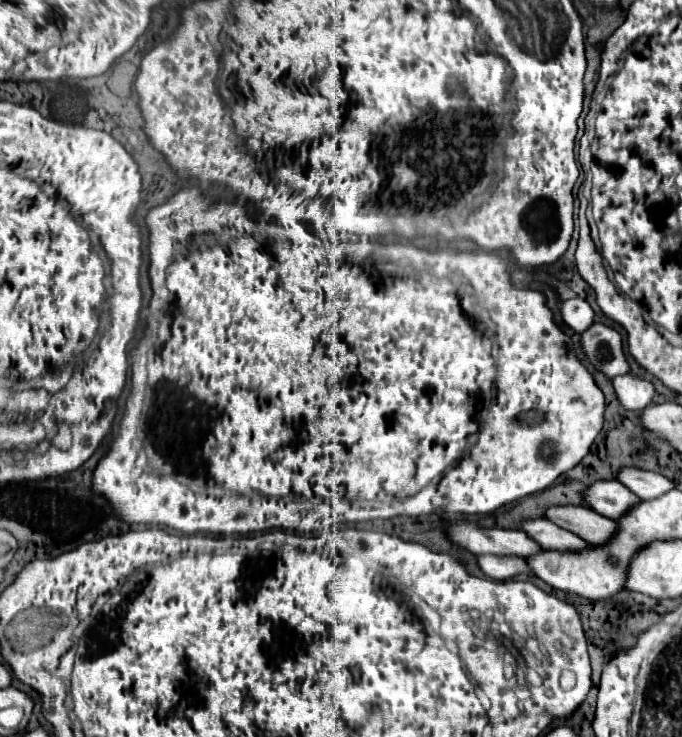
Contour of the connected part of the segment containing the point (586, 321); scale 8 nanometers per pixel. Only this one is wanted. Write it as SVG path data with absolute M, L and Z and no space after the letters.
M584 298L562 302L562 320L576 332L584 332L594 322L594 310Z

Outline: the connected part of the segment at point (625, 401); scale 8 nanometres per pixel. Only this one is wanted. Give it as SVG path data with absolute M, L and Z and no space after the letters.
M624 374L624 376L616 376L612 380L614 390L618 394L618 400L624 408L628 410L642 410L646 404L652 402L654 396L654 384L638 378L634 374Z

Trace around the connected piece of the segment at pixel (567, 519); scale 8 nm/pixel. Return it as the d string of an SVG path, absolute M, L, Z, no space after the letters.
M552 506L546 518L564 530L578 534L592 546L606 546L618 532L618 522L582 506Z

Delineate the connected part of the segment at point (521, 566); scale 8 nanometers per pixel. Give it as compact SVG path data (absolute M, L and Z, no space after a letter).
M478 556L482 572L494 580L508 580L518 574L532 576L534 572L524 558L502 558L502 556Z

